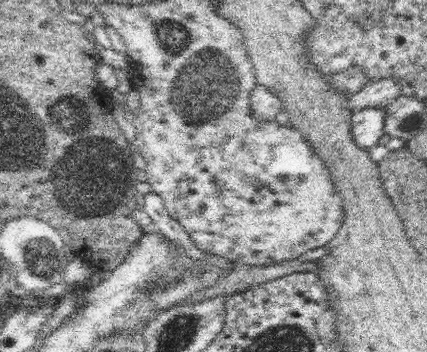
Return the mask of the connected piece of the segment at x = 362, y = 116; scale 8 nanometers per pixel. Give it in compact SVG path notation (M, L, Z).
M367 107L353 112L352 136L359 146L368 149L378 144L378 139L384 135L384 117L386 110Z

